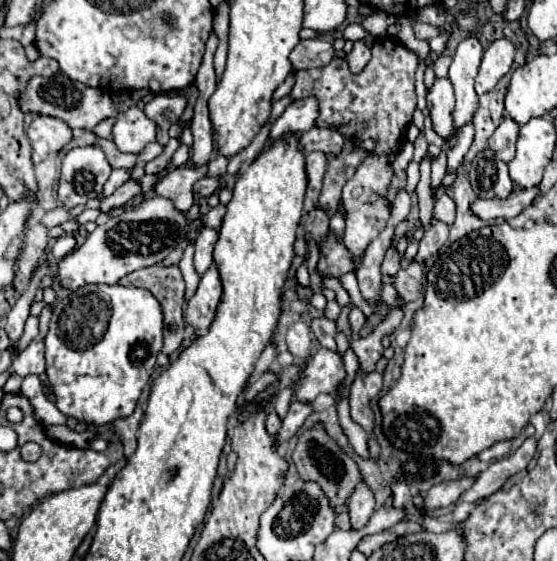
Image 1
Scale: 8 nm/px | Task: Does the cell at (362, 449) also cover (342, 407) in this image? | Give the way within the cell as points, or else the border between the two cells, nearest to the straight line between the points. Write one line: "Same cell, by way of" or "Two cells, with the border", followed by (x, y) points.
Same cell, by way of (350, 426)

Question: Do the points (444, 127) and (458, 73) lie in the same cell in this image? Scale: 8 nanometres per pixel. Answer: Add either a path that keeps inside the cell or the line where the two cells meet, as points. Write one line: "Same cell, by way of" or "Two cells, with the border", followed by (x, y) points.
Two cells, with the border (448, 78), (451, 81), (451, 84), (454, 88), (456, 106), (455, 111), (453, 112), (453, 120), (455, 123), (455, 128), (459, 130)

